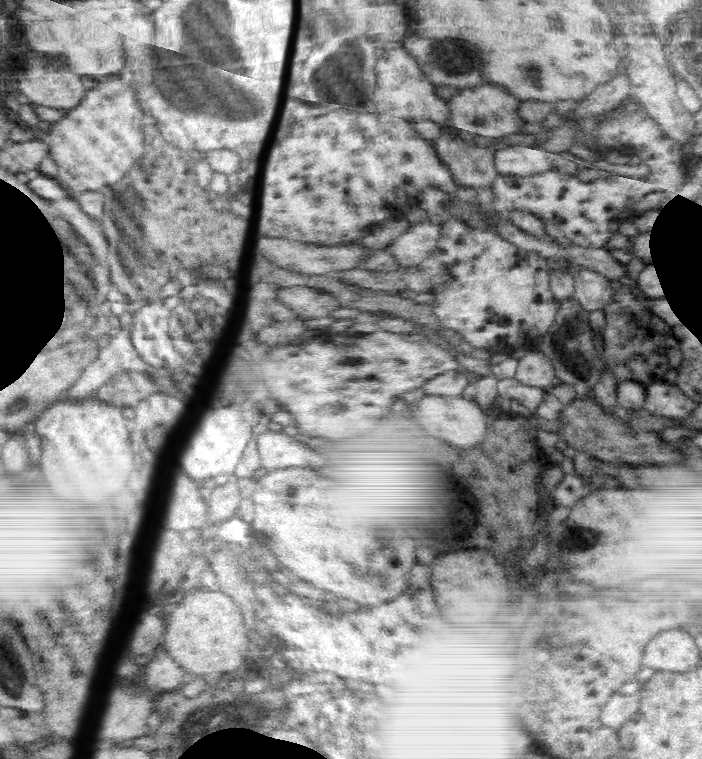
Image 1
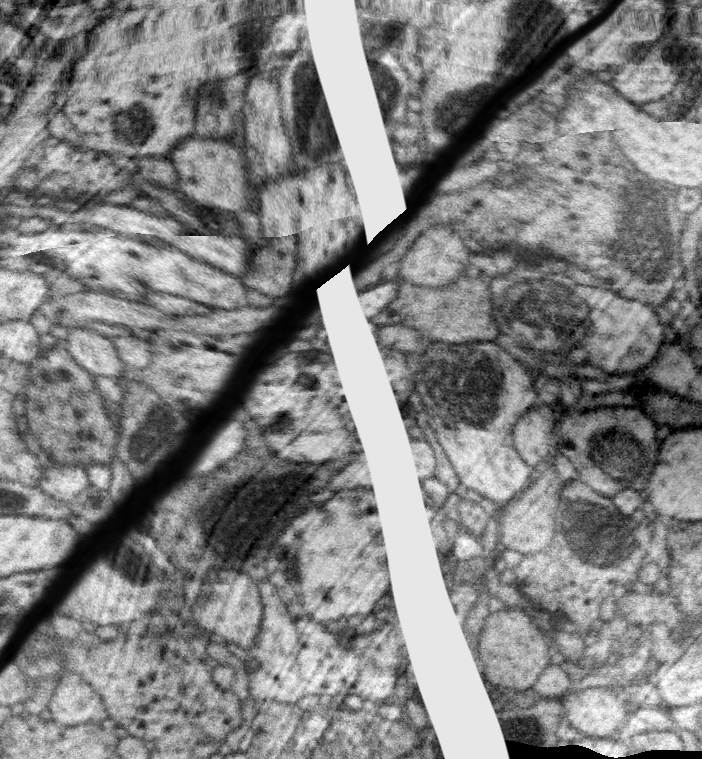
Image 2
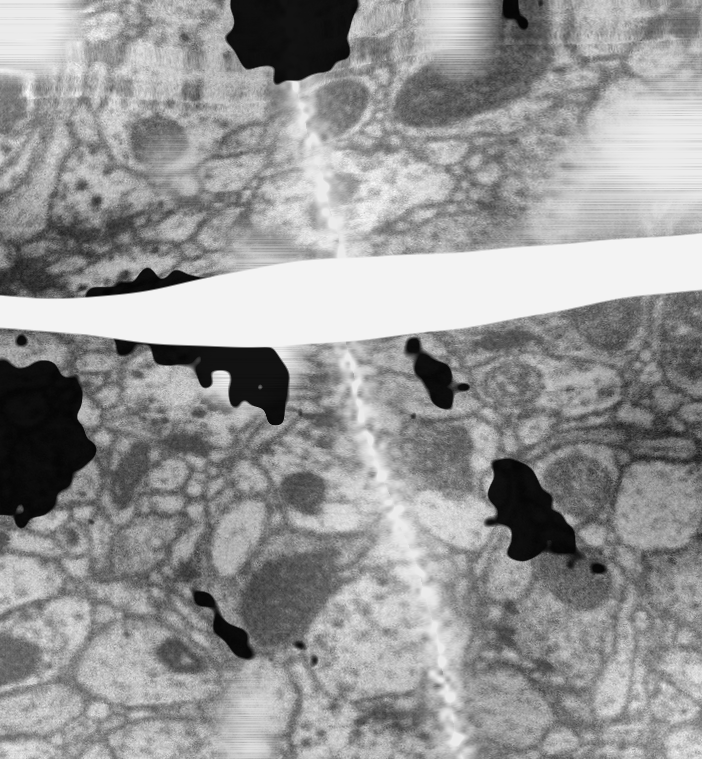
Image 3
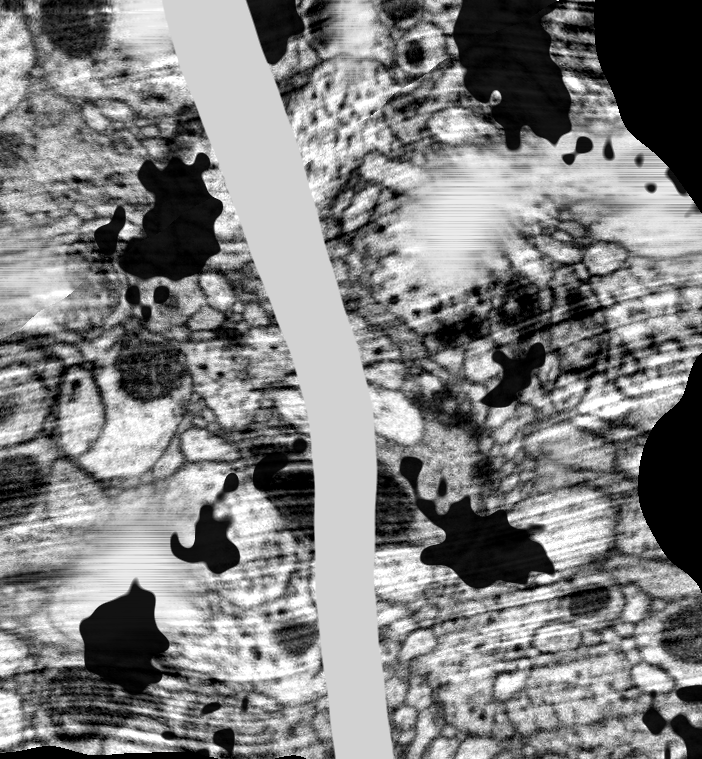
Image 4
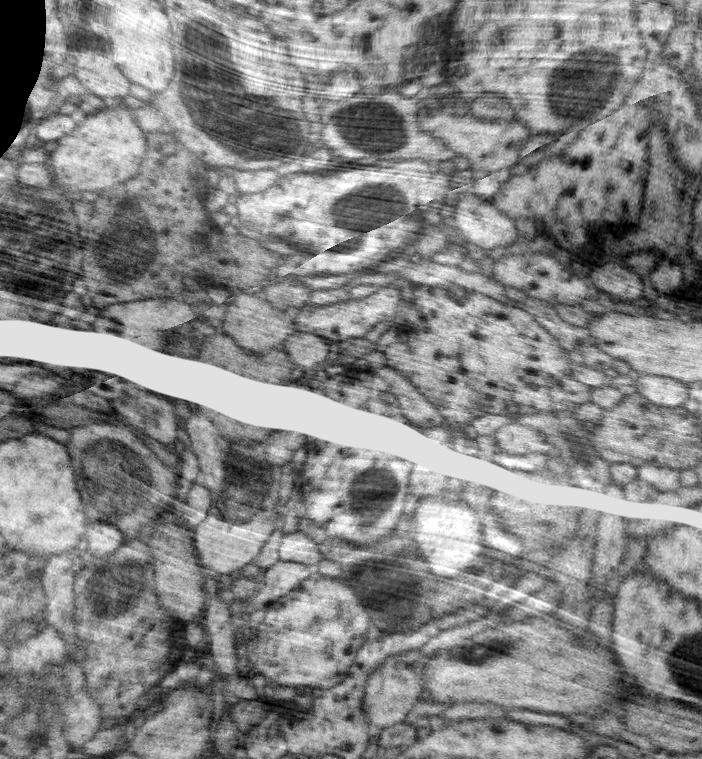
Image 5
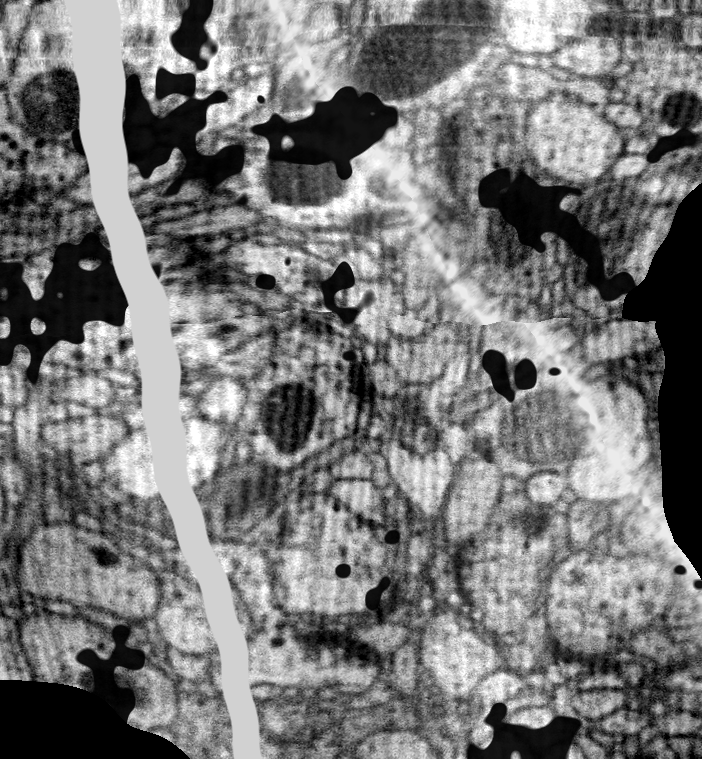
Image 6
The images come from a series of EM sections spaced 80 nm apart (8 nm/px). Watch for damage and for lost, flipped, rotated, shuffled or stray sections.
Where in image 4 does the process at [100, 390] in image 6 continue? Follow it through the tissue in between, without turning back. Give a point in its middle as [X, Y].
[482, 362]

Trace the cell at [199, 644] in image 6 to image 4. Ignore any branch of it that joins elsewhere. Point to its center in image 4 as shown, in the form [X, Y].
[401, 573]

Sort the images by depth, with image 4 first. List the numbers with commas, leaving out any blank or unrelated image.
4, 1, 2, 3, 5, 6

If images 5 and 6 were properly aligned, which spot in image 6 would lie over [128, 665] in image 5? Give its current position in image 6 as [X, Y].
[499, 585]

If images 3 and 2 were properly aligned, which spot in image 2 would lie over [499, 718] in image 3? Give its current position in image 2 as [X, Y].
[505, 662]

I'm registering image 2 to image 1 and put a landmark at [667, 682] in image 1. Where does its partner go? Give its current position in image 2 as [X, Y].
[81, 733]

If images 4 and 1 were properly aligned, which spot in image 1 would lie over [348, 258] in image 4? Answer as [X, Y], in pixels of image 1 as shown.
[414, 279]

